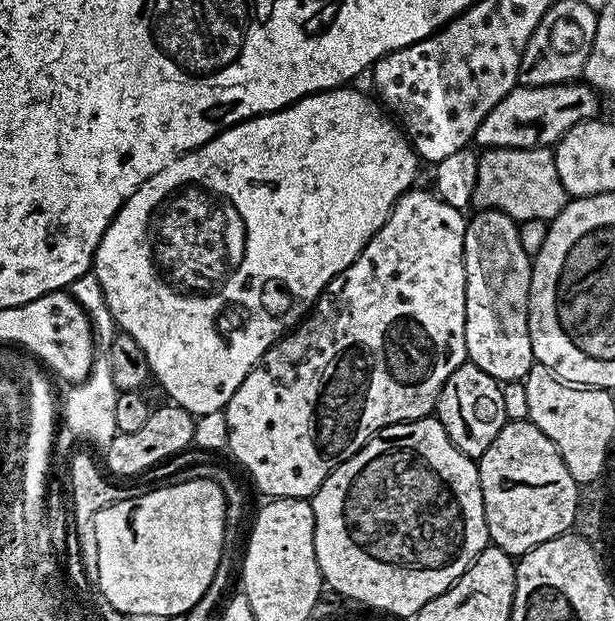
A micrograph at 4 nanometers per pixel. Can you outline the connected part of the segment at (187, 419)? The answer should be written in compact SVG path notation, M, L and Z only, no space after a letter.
M167 403L161 409L153 408L149 412L146 424L139 431L117 433L107 449L103 450L102 457L108 464L107 472L116 479L132 479L135 473L144 473L151 465L180 453L184 448L193 444L193 414L180 408L175 403Z

